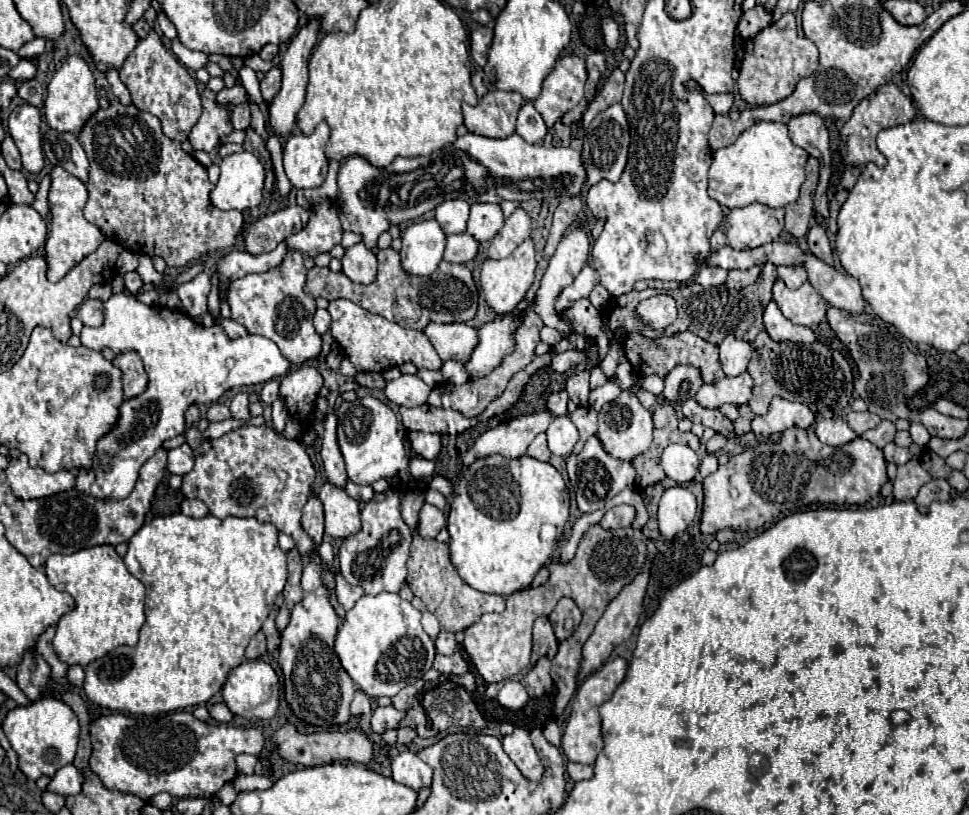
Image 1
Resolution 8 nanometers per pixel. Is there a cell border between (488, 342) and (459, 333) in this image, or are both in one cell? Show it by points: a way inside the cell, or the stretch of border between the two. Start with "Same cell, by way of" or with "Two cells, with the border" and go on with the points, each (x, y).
Two cells, with the border (464, 363), (467, 360), (469, 360), (471, 354), (473, 353), (473, 350), (475, 349), (475, 346), (477, 346), (477, 329)

